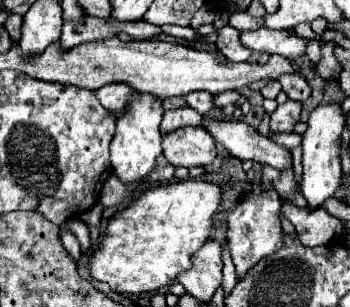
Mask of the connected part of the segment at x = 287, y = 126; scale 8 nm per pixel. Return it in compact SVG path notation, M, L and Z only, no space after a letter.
M286 100L270 114L272 132L294 132L294 126L300 122L302 104L296 100Z

